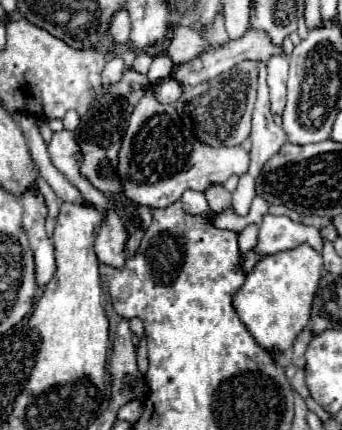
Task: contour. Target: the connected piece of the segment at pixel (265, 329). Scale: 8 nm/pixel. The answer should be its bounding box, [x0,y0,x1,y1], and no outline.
[233,243,325,353]

